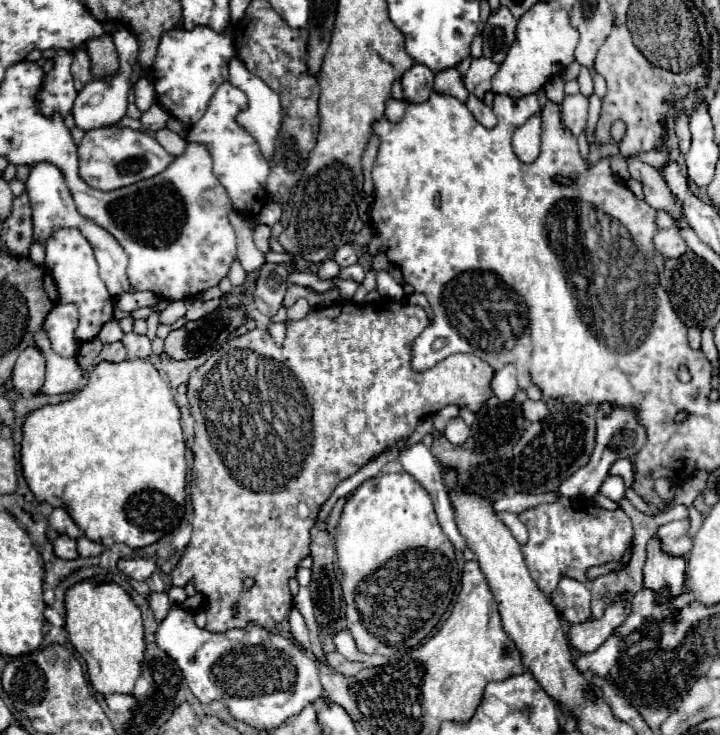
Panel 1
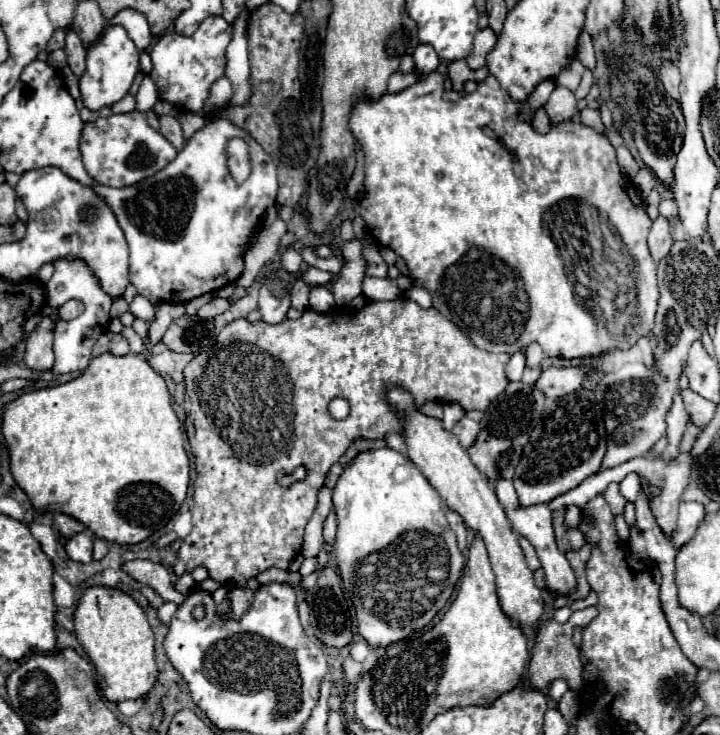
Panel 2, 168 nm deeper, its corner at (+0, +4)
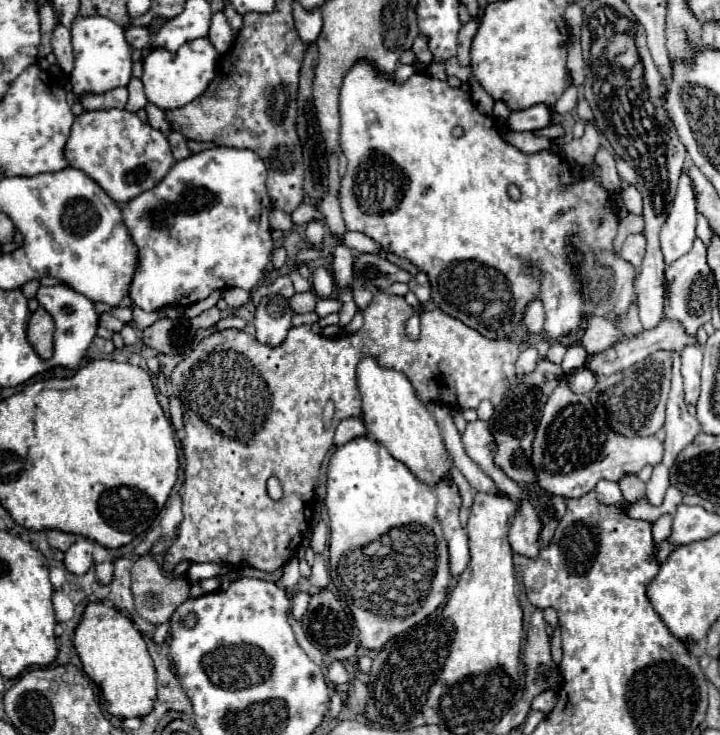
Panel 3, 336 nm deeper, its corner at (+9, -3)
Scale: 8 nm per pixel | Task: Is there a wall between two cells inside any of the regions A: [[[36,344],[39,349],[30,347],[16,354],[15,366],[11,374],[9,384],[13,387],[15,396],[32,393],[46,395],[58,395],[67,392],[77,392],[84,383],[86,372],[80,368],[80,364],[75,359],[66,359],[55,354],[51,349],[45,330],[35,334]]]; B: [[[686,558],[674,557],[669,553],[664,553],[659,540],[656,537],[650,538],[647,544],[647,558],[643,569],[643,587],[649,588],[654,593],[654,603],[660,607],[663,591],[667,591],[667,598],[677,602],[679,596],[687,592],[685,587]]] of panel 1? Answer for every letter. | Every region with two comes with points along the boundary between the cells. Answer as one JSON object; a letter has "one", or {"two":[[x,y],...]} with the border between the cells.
{"A":{"two":[[39,348],[46,360],[41,392]]},"B":"one"}

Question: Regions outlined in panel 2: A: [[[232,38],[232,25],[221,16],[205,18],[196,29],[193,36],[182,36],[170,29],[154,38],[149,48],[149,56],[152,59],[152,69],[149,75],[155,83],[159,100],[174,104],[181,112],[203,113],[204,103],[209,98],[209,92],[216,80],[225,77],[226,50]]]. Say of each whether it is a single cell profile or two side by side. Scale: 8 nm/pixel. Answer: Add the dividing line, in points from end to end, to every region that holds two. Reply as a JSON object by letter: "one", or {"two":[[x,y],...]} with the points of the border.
{"A":"one"}

